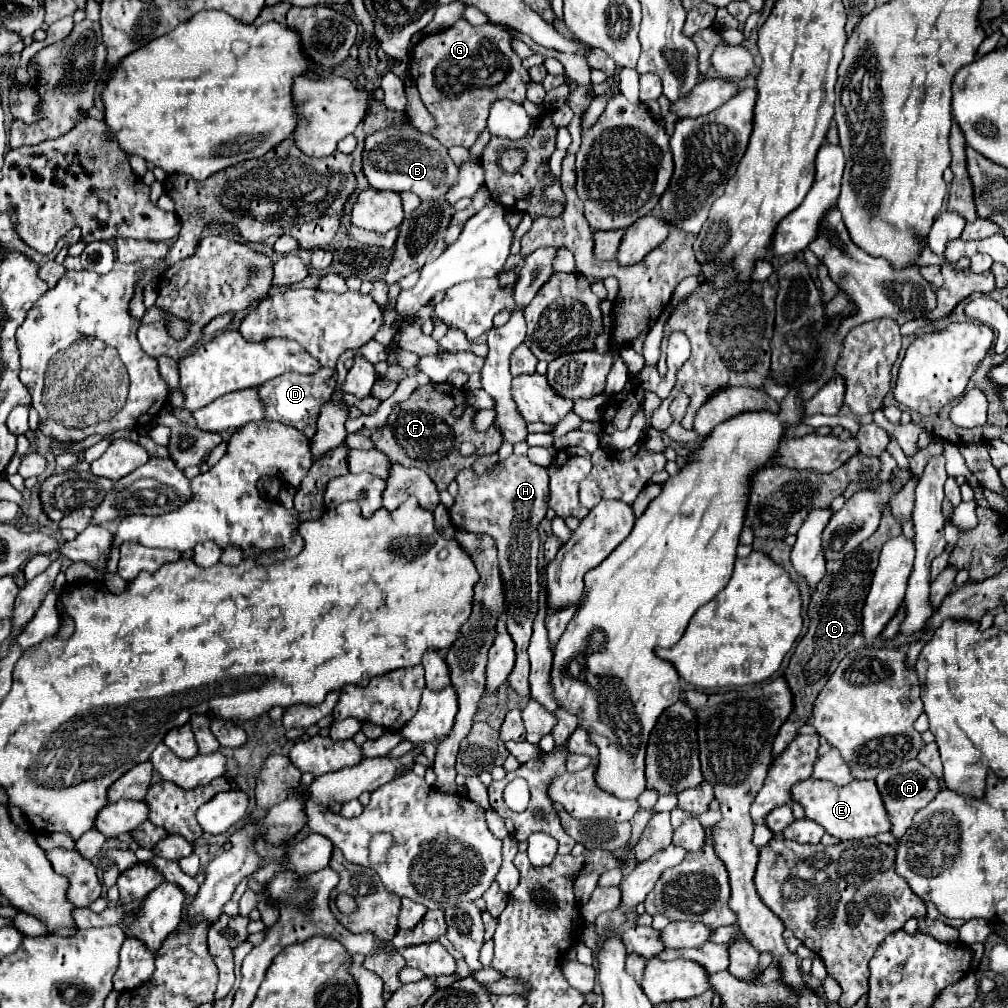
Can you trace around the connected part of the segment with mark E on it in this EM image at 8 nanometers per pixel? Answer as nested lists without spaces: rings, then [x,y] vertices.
[[[805,780],[795,784],[793,800],[797,800],[805,808],[805,816],[821,824],[829,834],[839,840],[857,840],[867,836],[877,836],[881,832],[889,832],[891,820],[887,820],[887,810],[883,808],[883,798],[879,796],[875,780],[853,780],[847,786],[831,784],[829,780]]]

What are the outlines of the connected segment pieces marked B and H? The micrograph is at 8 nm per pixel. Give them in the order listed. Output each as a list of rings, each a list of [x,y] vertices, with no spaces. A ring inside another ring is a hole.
[[[405,124],[403,128],[389,126],[387,130],[367,136],[363,172],[377,190],[415,192],[421,200],[443,198],[451,190],[451,184],[455,184],[455,176],[459,176],[459,168],[453,164],[447,148],[433,136],[417,132],[411,124]]]
[[[511,456],[503,464],[493,468],[493,474],[477,476],[473,470],[461,470],[457,474],[459,494],[453,508],[449,510],[451,522],[455,528],[489,534],[495,538],[499,550],[499,568],[505,584],[505,602],[507,602],[507,630],[515,642],[517,662],[509,674],[511,688],[525,700],[529,700],[529,656],[527,646],[531,640],[533,618],[537,614],[537,550],[539,534],[537,526],[547,512],[547,468],[533,464],[527,456]]]

